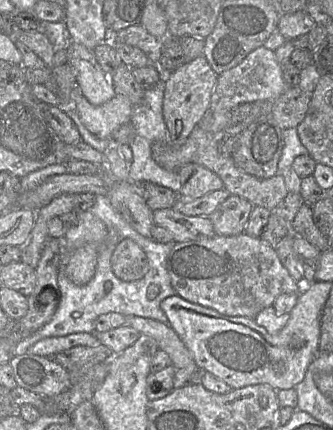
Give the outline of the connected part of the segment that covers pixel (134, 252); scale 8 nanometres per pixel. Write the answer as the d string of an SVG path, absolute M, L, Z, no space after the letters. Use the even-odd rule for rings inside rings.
M129 238L118 243L111 257L111 268L117 278L125 282L142 279L149 269L143 249Z

